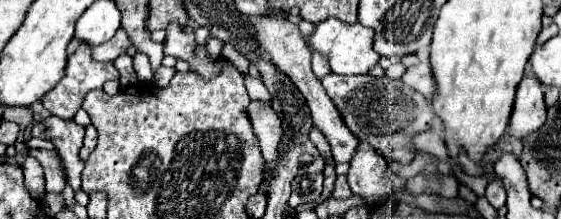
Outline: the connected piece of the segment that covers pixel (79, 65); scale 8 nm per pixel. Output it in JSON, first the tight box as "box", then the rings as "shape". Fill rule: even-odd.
{"box":[41,45,119,119],"shape":[[[79,45],[77,51],[67,59],[67,69],[65,69],[65,77],[53,87],[53,91],[49,95],[45,95],[41,99],[43,107],[59,117],[59,119],[73,119],[75,113],[81,109],[81,103],[85,99],[85,95],[93,89],[101,89],[105,81],[111,79],[119,79],[119,71],[113,67],[113,63],[99,63],[91,57],[91,49],[87,45]]]}

